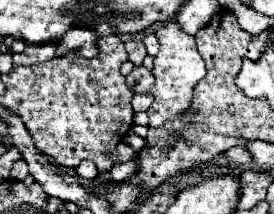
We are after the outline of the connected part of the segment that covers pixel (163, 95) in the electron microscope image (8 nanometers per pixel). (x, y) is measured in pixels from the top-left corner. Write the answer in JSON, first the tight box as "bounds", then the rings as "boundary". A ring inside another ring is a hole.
{"bounds":[146,21,206,129],"boundary":[[[168,21],[162,27],[158,27],[156,37],[160,41],[160,51],[154,57],[154,69],[152,69],[152,73],[156,77],[156,83],[150,89],[154,103],[146,111],[150,117],[148,127],[152,127],[152,129],[162,127],[168,119],[174,119],[176,115],[188,111],[192,105],[192,93],[194,93],[196,83],[206,77],[206,65],[204,65],[202,55],[196,49],[194,37],[184,33],[176,21]]]}

